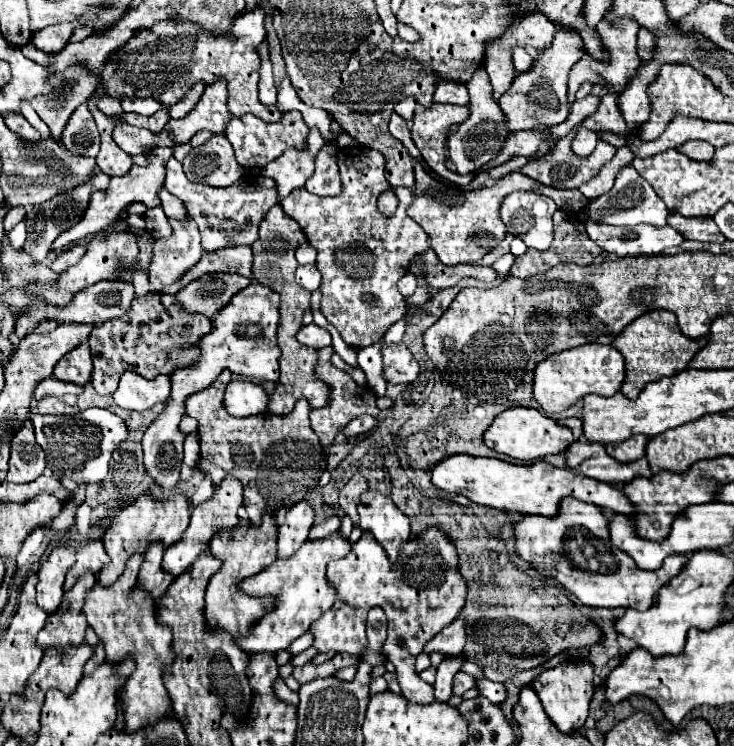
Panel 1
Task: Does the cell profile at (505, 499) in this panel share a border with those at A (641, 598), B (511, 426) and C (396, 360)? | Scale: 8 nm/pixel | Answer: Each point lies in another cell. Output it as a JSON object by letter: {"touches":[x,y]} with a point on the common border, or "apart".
{"A":{"touches":[560,502]},"B":{"touches":[530,461]},"C":"apart"}

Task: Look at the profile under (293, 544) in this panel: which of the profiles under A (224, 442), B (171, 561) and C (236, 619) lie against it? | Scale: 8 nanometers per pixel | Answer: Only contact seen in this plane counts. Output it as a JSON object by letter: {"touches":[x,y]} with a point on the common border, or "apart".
{"A":{"touches":[296,504]},"B":"apart","C":{"touches":[276,534]}}

